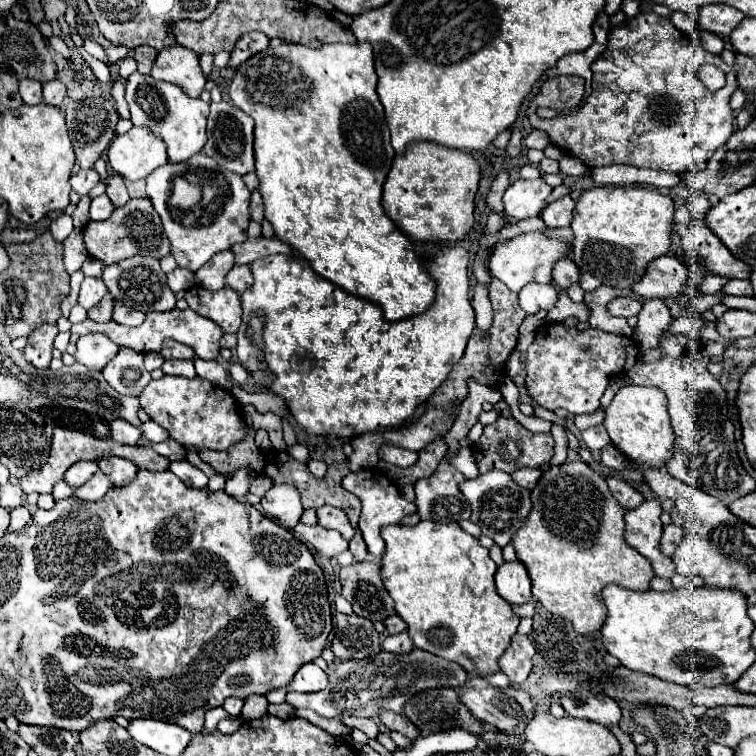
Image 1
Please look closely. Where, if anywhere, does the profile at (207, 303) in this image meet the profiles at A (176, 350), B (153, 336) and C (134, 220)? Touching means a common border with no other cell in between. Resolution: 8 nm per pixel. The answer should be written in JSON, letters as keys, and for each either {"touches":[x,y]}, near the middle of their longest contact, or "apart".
{"A":"apart","B":{"touches":[208,318]},"C":"apart"}

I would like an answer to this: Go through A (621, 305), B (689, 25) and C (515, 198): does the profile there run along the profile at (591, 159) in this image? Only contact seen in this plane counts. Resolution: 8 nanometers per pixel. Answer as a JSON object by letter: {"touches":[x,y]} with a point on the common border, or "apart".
{"A":"apart","B":{"touches":[676,27]},"C":"apart"}

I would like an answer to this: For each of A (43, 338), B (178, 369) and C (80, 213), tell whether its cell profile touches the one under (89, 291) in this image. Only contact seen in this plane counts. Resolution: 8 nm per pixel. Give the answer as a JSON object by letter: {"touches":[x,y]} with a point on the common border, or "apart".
{"A":"apart","B":"apart","C":"apart"}

